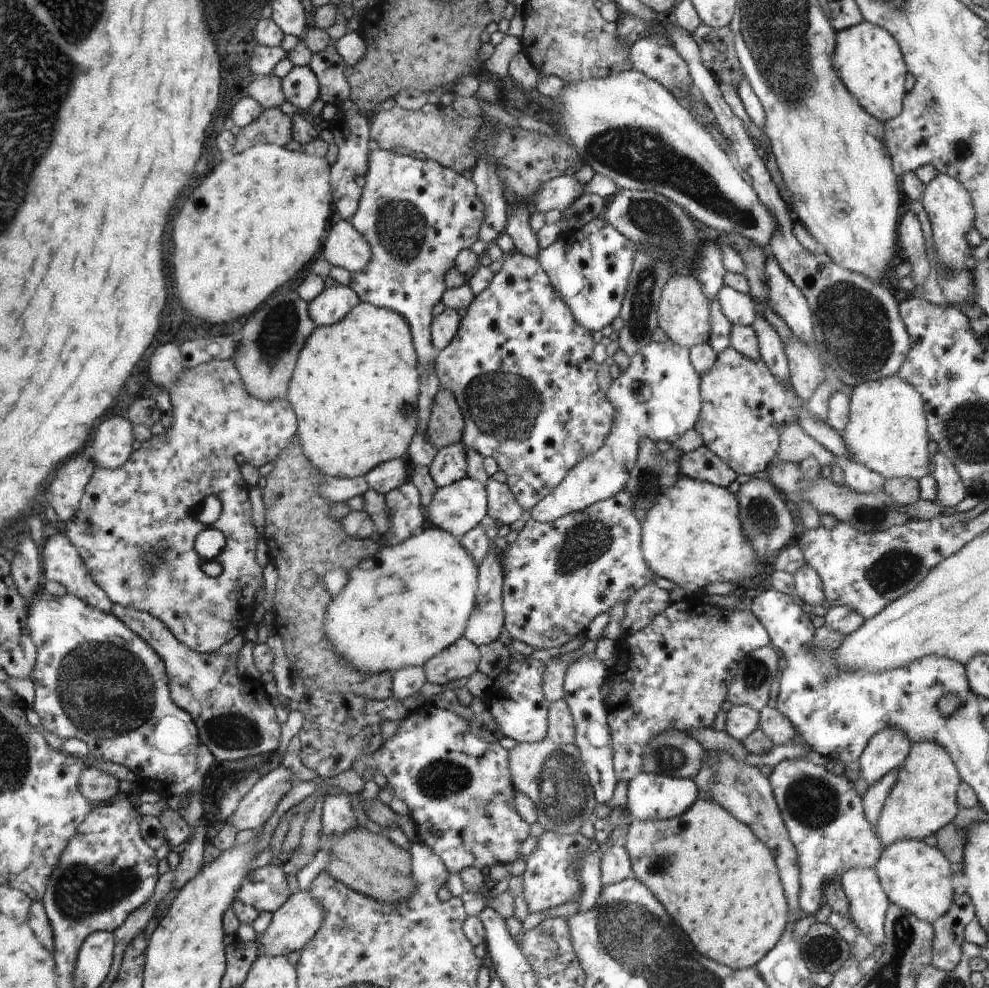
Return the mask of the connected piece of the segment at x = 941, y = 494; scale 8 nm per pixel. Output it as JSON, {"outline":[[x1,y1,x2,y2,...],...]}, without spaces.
{"outline":[[937,452,932,458,935,466,931,475,937,482,937,495,935,503,942,508,952,508,968,496,967,488,953,462,945,455]]}

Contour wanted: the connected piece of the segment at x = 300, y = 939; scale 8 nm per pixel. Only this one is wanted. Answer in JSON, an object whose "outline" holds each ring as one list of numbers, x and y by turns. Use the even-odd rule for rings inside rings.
{"outline":[[299,891,288,897,288,900,276,912,273,912,272,920,255,941,257,944,258,957,279,957,303,949,309,940,316,936,325,920,325,909,322,901,314,894,307,891]]}

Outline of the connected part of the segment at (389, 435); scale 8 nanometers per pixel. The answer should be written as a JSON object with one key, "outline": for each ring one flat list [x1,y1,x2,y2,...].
{"outline":[[360,302,348,315,338,323,330,326,316,326,314,332,304,343,300,354,298,355,292,378,290,379,286,399,293,405,297,415,297,432,300,437,301,447,304,449,305,456,310,464,316,466,319,470,329,477,358,478,368,475,374,467,382,462,392,460,392,458,402,458,406,454,410,440,413,440,416,426,418,424,418,361,416,352,414,352,414,340,409,321,401,315,387,308,380,308,370,303]]}

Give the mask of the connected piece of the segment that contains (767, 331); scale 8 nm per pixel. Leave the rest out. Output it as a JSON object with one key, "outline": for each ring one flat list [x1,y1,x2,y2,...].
{"outline":[[757,315,751,327,757,332,760,358,767,364,774,376,789,387,789,368,785,348,776,330,762,315]]}

